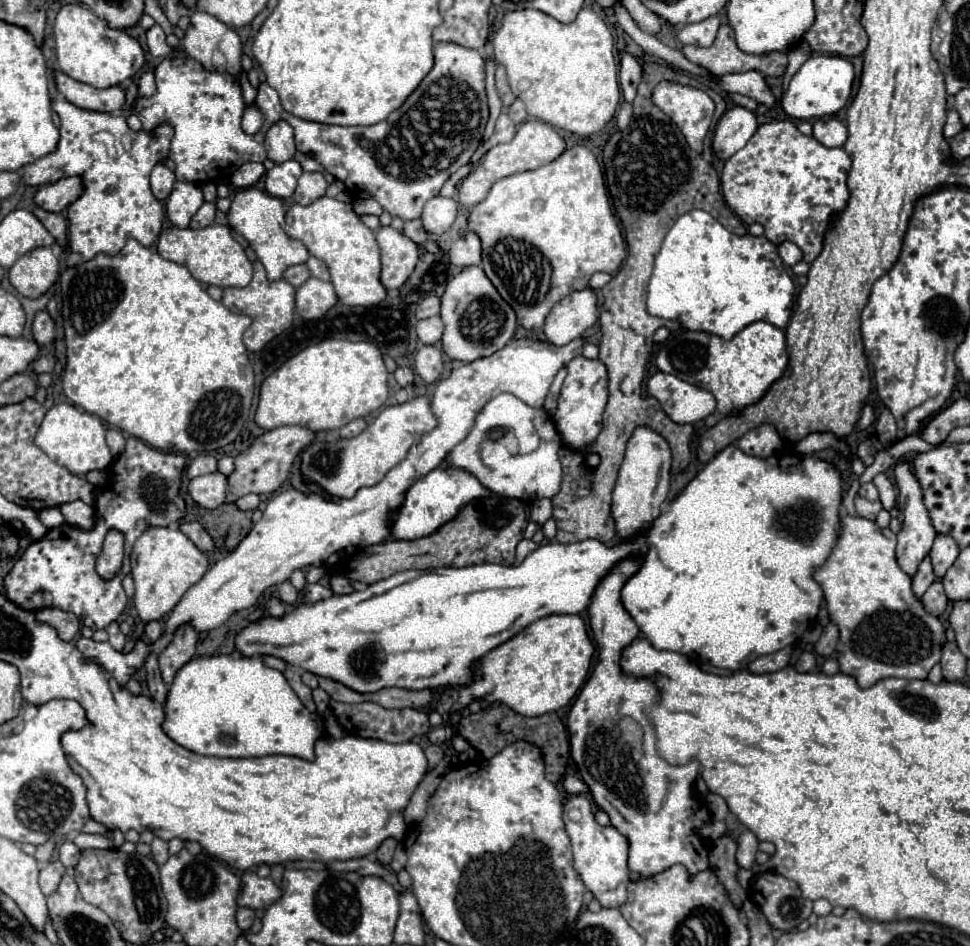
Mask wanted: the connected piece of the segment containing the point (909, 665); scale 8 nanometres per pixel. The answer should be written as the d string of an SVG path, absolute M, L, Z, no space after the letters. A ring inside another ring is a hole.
M842 517L838 541L822 567L814 569L814 581L822 587L830 621L838 625L840 639L836 659L840 671L852 675L862 689L888 677L926 679L930 669L940 661L944 645L944 627L940 619L926 613L922 603L912 593L912 579L896 563L896 535L890 529L880 529L874 521L862 517Z

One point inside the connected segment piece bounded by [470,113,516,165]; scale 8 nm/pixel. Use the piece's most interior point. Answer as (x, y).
(505, 129)

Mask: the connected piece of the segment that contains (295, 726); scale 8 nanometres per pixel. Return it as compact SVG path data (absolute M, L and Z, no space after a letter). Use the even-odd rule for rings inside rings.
M219 654L214 657L190 659L174 677L164 703L164 733L178 745L198 755L214 757L264 757L264 755L292 755L314 761L314 743L322 735L322 723L302 705L284 675L262 661L262 655L232 657Z

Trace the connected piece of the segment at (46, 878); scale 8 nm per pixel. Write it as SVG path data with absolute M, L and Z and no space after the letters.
M52 861L48 863L42 871L40 871L40 889L44 895L50 895L56 891L58 883L60 883L60 877L64 875L64 865L60 861Z

